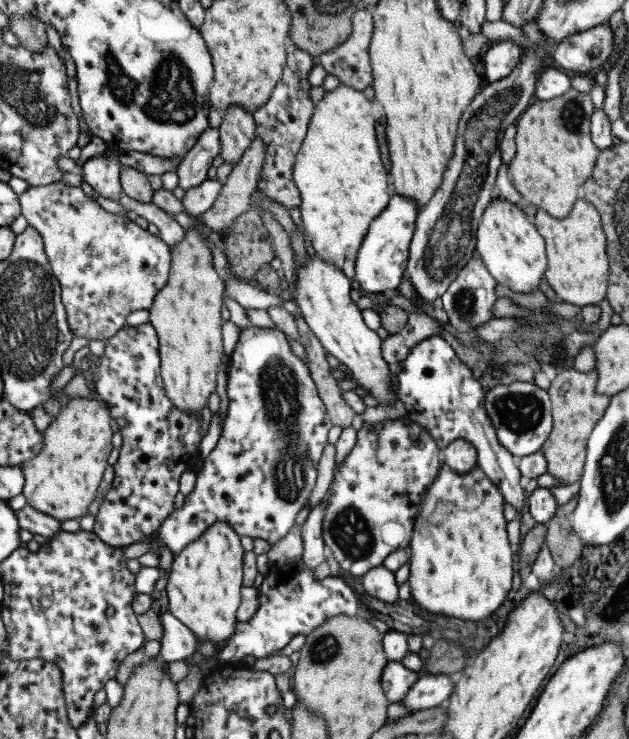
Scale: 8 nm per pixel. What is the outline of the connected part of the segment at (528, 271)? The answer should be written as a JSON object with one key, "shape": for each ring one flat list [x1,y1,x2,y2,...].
{"shape":[[502,196,500,199,491,198,478,223,476,236,475,254,483,260,496,283,521,294,540,290,540,283,548,268,545,240,520,204,512,204]]}

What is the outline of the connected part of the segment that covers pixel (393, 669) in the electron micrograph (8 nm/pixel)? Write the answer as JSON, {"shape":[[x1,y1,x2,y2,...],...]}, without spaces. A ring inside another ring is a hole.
{"shape":[[390,660,386,663,381,676,381,685,390,703,401,702,401,698,412,688,422,673,416,674,401,662]]}

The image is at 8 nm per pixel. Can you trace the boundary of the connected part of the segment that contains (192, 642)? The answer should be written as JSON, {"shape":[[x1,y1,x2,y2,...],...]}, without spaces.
{"shape":[[170,611,160,614,163,623,163,636,158,658,167,663,190,658,200,644,197,636,180,622]]}

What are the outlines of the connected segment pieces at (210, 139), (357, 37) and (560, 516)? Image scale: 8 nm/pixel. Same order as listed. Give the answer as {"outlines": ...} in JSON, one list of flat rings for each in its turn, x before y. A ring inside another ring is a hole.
{"outlines":[[[208,127,197,138,197,143,183,156,176,172,179,176,179,186,187,191,198,186,203,180,208,179,208,168,212,161,220,154,221,142,219,130]],[[358,8,353,16,350,36,332,50,321,54,320,66,332,74,341,84,363,91,371,86,373,71,369,57,369,44,373,33,370,11]],[[577,493,567,504,560,505,556,514,546,523,547,546,556,566,566,568,582,557,585,548,571,526,571,516,578,502]]]}

